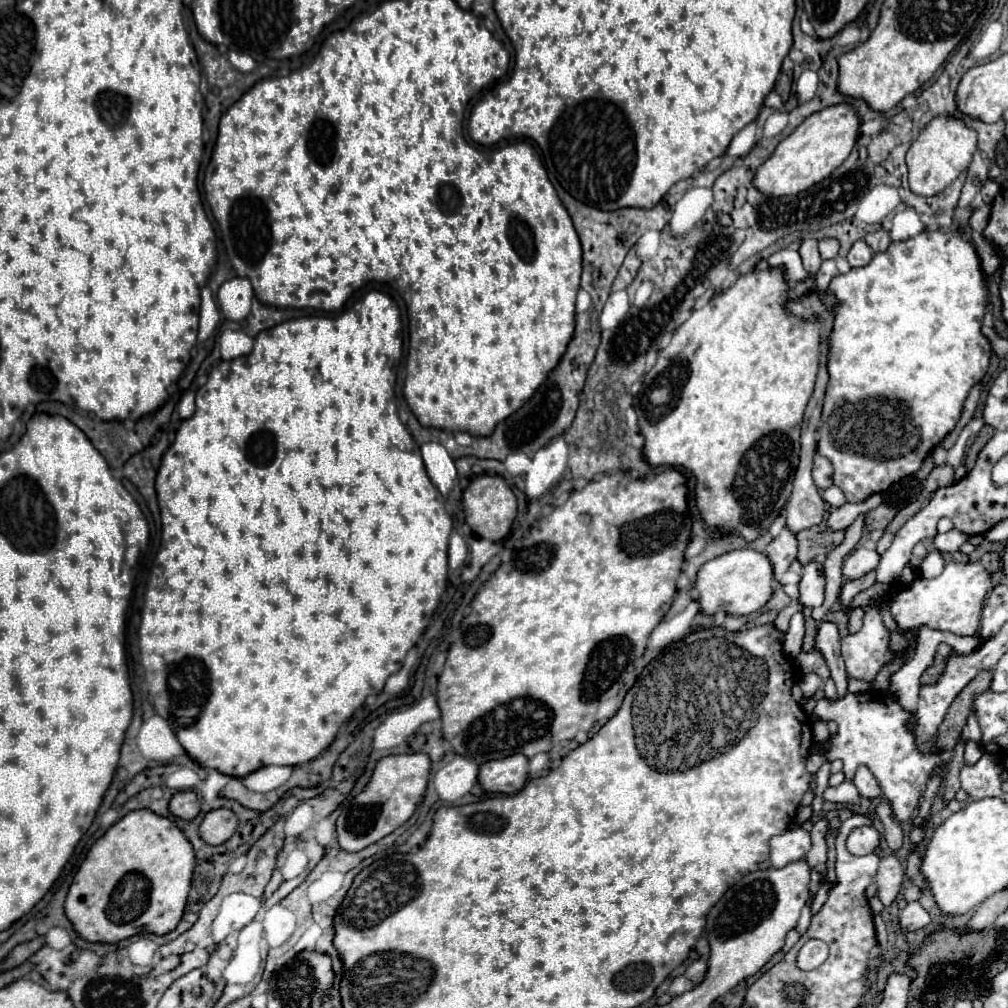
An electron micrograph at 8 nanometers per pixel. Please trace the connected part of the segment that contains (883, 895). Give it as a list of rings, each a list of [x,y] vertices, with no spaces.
[[[894,853],[882,857],[876,873],[876,885],[878,885],[878,899],[884,903],[884,907],[888,907],[900,893],[902,879],[904,879],[902,861]]]

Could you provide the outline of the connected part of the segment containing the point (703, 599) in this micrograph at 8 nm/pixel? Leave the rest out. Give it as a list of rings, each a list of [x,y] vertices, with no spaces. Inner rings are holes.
[[[736,549],[702,565],[696,573],[694,591],[696,603],[700,605],[700,613],[704,615],[714,615],[720,609],[724,609],[724,613],[728,615],[748,615],[766,605],[772,595],[772,585],[774,573],[768,557],[754,549]]]

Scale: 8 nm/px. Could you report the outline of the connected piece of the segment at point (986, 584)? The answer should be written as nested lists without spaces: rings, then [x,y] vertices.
[[[950,561],[944,567],[942,575],[938,575],[936,579],[924,579],[918,575],[910,589],[894,591],[890,597],[892,599],[890,611],[902,631],[918,629],[924,623],[932,629],[952,631],[956,635],[978,635],[982,603],[990,587],[992,587],[990,573],[982,567],[980,561],[970,563]]]

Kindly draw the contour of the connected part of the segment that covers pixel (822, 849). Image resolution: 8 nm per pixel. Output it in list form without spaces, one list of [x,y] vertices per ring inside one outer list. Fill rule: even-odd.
[[[824,813],[820,817],[818,823],[814,823],[814,829],[812,829],[812,849],[810,853],[806,855],[806,861],[810,867],[814,867],[816,871],[820,871],[822,875],[826,873],[826,843],[824,843],[824,835],[826,835],[826,829],[828,829],[828,823],[824,819]]]

